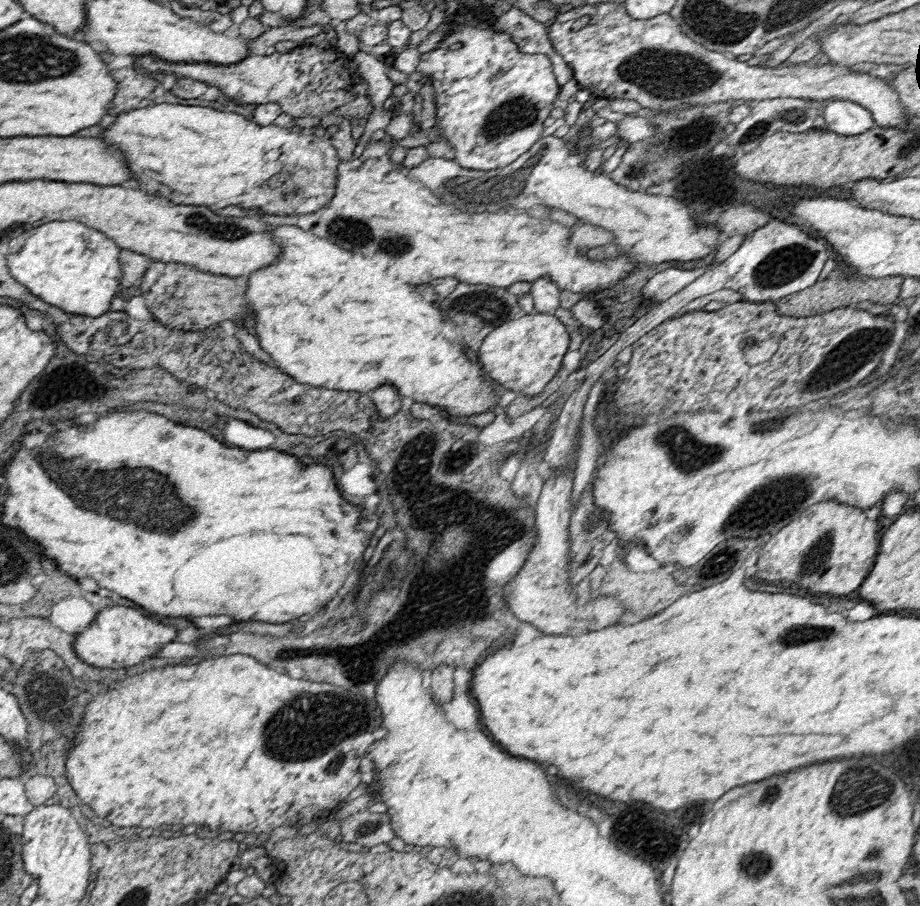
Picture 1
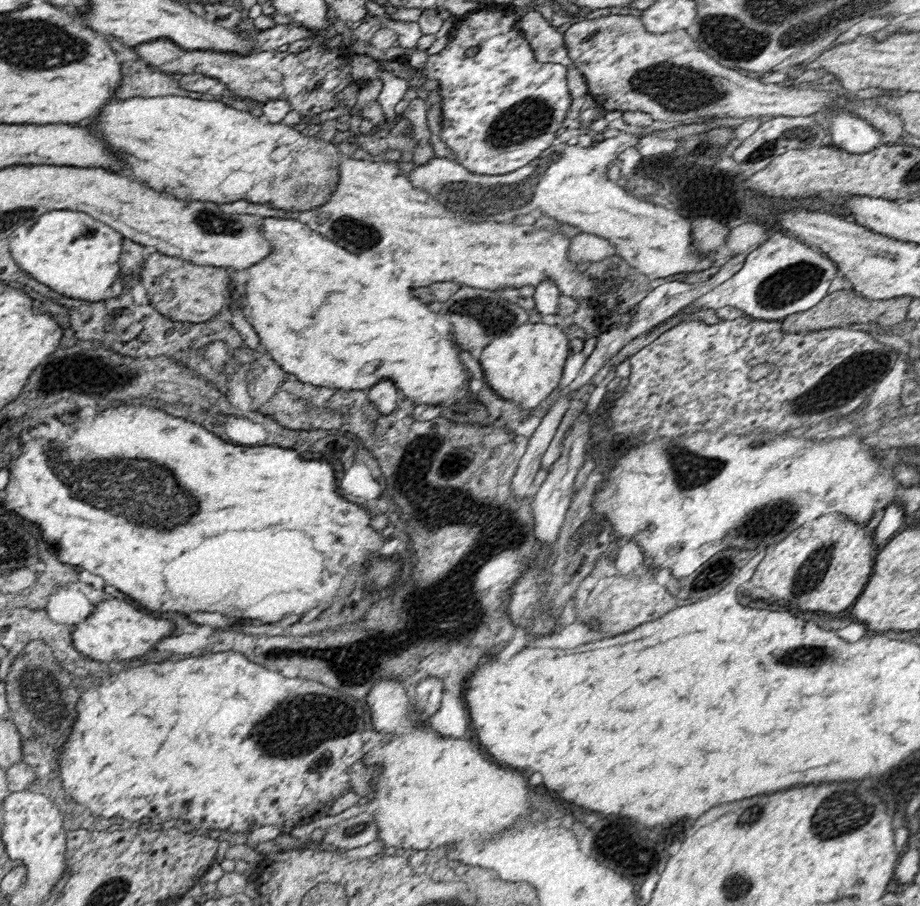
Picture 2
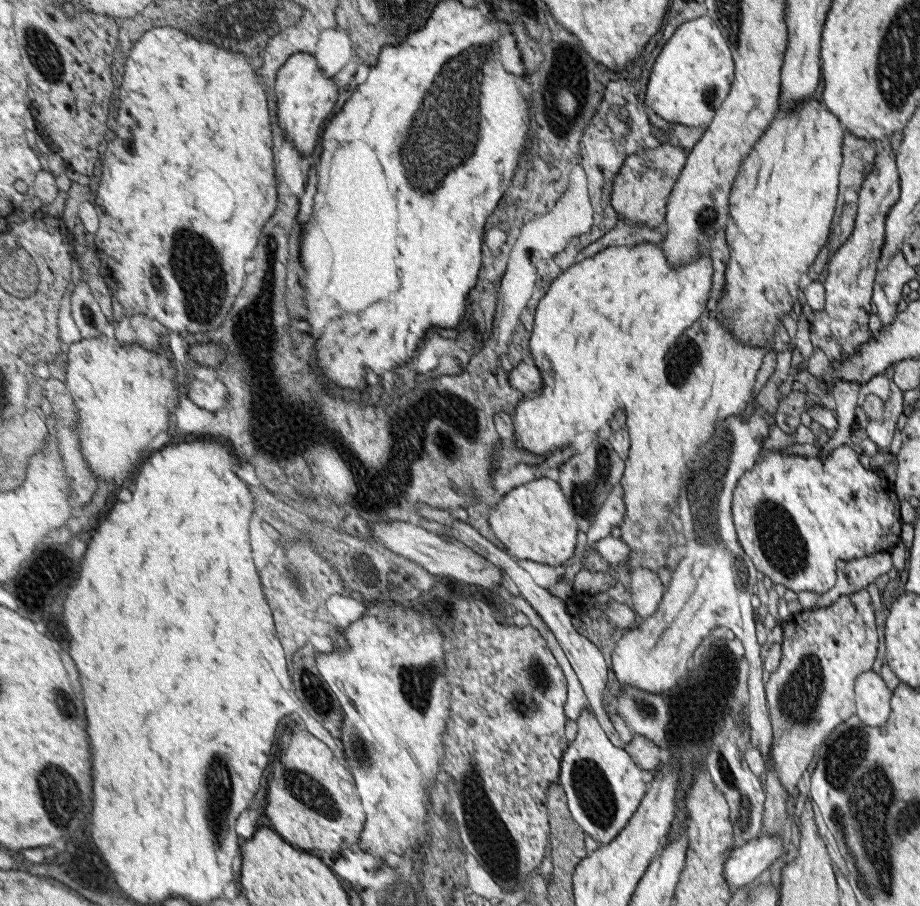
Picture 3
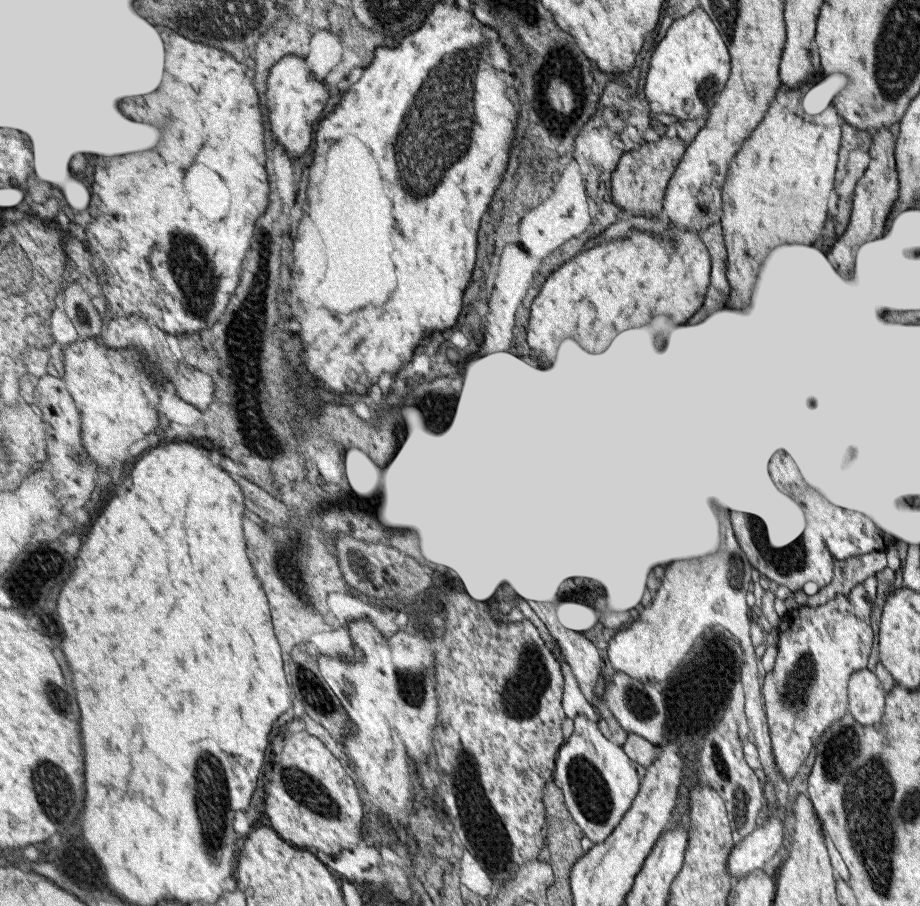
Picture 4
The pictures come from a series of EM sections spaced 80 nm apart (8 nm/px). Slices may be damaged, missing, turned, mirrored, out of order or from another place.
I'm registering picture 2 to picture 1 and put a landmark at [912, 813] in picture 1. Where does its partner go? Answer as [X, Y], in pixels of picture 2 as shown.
[897, 831]

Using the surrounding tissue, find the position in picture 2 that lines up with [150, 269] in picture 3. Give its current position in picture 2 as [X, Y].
[305, 778]

